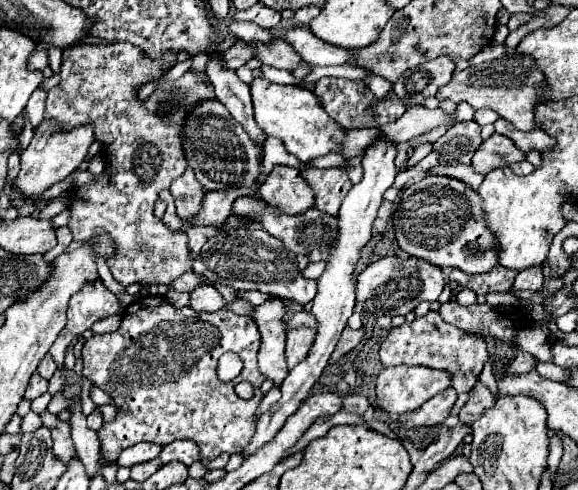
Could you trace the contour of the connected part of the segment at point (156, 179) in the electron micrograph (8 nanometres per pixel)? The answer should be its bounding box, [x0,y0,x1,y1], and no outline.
[45,43,213,287]

